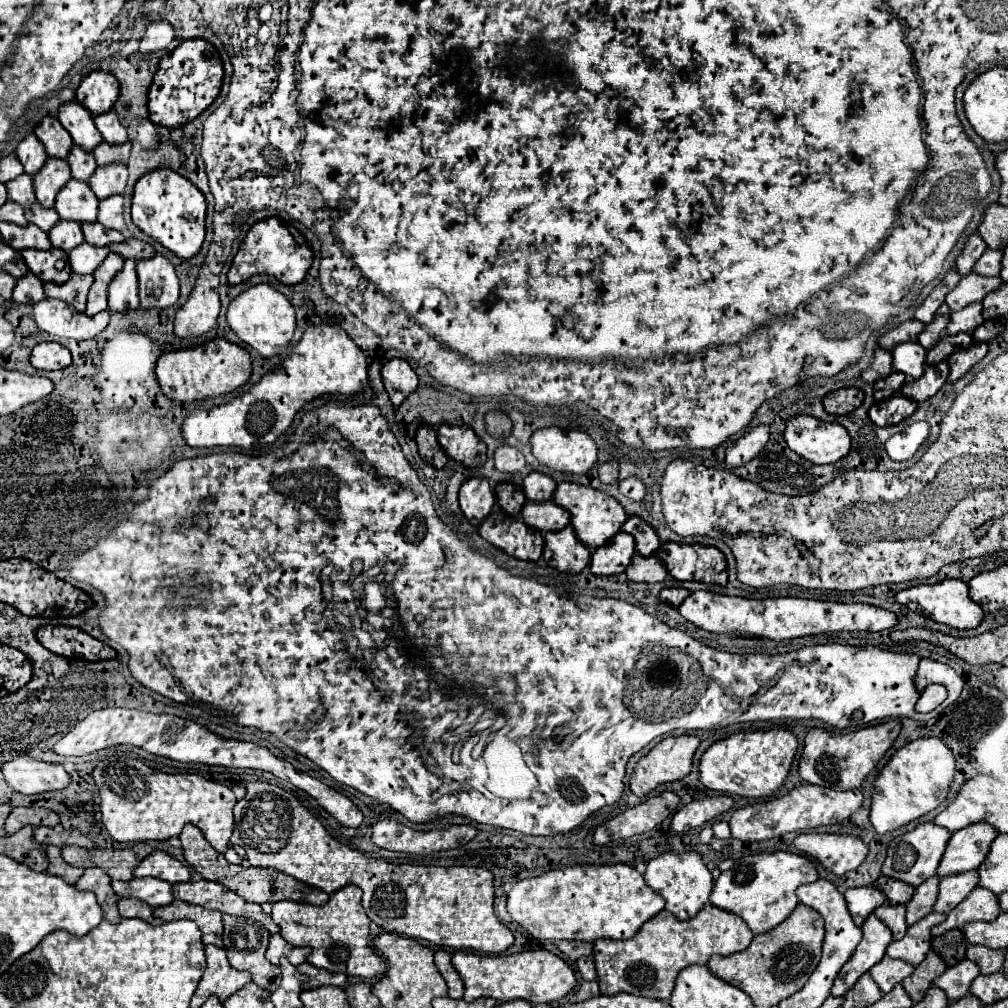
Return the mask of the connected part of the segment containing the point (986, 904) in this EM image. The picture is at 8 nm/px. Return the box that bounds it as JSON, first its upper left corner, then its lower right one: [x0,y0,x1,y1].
[932,886,1000,936]

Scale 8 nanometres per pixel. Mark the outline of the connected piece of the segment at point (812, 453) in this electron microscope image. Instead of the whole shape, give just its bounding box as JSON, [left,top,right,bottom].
[784,416,850,464]

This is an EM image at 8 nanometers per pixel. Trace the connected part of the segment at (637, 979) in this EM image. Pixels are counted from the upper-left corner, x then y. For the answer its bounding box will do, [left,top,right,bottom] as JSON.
[594,904,754,1000]

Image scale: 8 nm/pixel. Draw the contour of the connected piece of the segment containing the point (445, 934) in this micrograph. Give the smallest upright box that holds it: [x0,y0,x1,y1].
[232,782,512,954]

